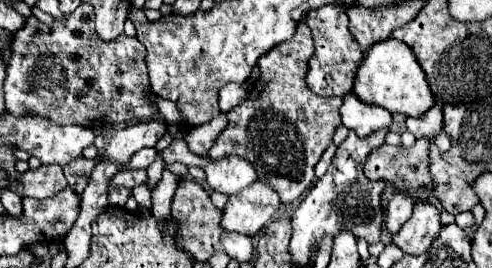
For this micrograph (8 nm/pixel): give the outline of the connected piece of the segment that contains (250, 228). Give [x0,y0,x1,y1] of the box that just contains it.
[221,179,279,237]

